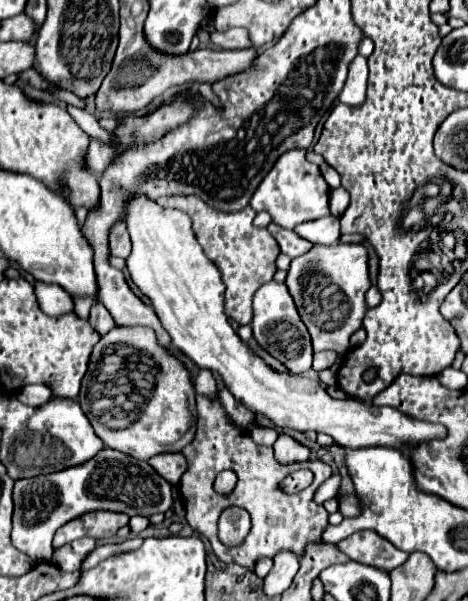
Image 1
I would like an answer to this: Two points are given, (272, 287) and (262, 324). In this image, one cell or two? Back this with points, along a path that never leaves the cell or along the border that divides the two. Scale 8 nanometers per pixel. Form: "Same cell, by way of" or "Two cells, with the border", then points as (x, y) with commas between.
Same cell, by way of (270, 316)

